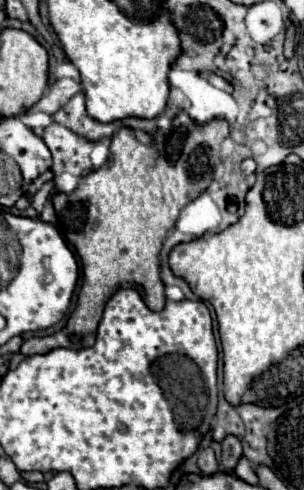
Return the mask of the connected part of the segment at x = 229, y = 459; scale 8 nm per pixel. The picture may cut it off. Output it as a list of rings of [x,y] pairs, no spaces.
[[[226,436],[222,440],[222,460],[220,460],[220,466],[224,470],[234,470],[240,454],[242,454],[242,442],[236,436]]]

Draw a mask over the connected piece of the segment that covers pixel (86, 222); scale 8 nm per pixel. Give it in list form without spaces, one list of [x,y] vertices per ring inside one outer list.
[[[178,112],[172,128],[158,128],[146,144],[138,142],[132,128],[120,128],[112,136],[106,164],[84,174],[70,194],[58,192],[52,198],[60,222],[58,230],[76,248],[84,264],[84,280],[76,314],[70,314],[60,332],[28,338],[22,348],[24,354],[48,352],[58,346],[74,350],[92,346],[104,306],[118,288],[142,288],[150,310],[160,312],[164,308],[166,296],[158,262],[162,240],[174,228],[180,210],[208,190],[214,168],[220,164],[220,144],[228,134],[226,120],[216,118],[198,126],[186,112]]]

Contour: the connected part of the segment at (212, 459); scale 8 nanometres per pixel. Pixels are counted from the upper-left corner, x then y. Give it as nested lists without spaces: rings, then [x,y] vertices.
[[[202,448],[198,450],[198,468],[202,474],[214,474],[218,470],[216,454],[212,448]]]

